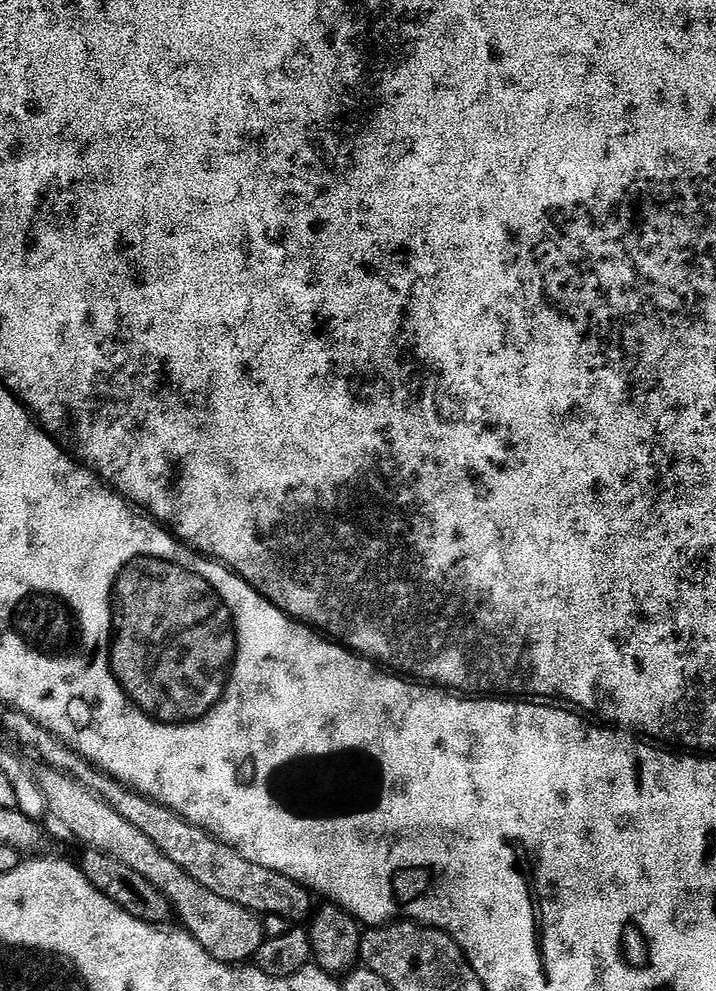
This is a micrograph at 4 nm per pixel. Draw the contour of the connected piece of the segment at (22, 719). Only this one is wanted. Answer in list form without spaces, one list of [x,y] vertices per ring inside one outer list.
[[[9,711],[7,715],[4,724],[16,735],[16,740],[22,747],[29,748],[42,763],[49,764],[49,769],[63,772],[65,776],[72,777],[82,787],[105,800],[115,812],[126,818],[126,822],[130,822],[130,826],[142,830],[142,834],[146,834],[146,838],[150,838],[150,842],[154,842],[154,846],[158,846],[158,850],[162,850],[162,854],[166,854],[166,858],[170,858],[174,866],[186,870],[186,874],[190,874],[190,878],[194,878],[198,886],[206,886],[210,894],[218,894],[218,898],[226,898],[226,902],[234,902],[261,917],[281,916],[289,922],[304,922],[313,915],[313,893],[295,880],[274,870],[266,870],[266,866],[254,866],[254,862],[242,858],[242,854],[220,843],[204,829],[189,824],[177,812],[155,804],[139,792],[133,792],[131,788],[125,788],[119,780],[106,775],[96,765],[81,759],[71,748],[65,747],[56,736],[49,735],[40,724],[26,718],[26,714]]]

